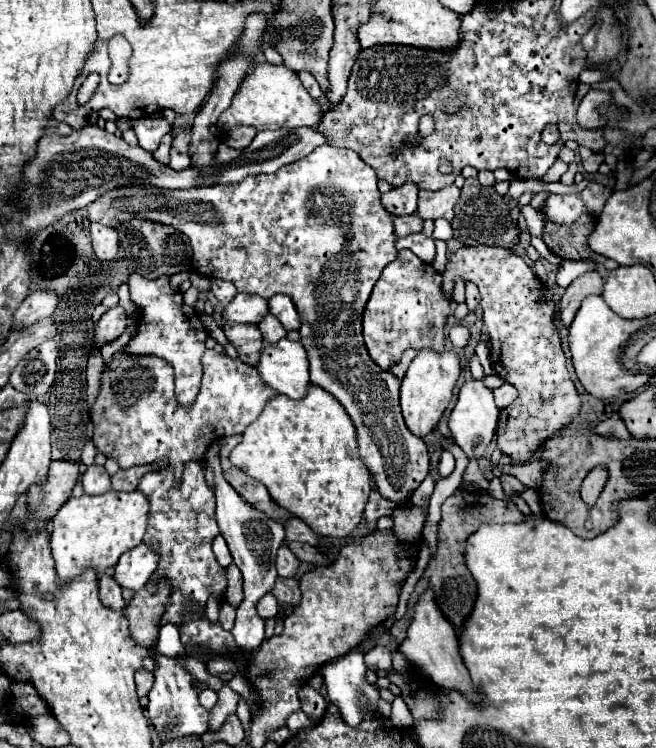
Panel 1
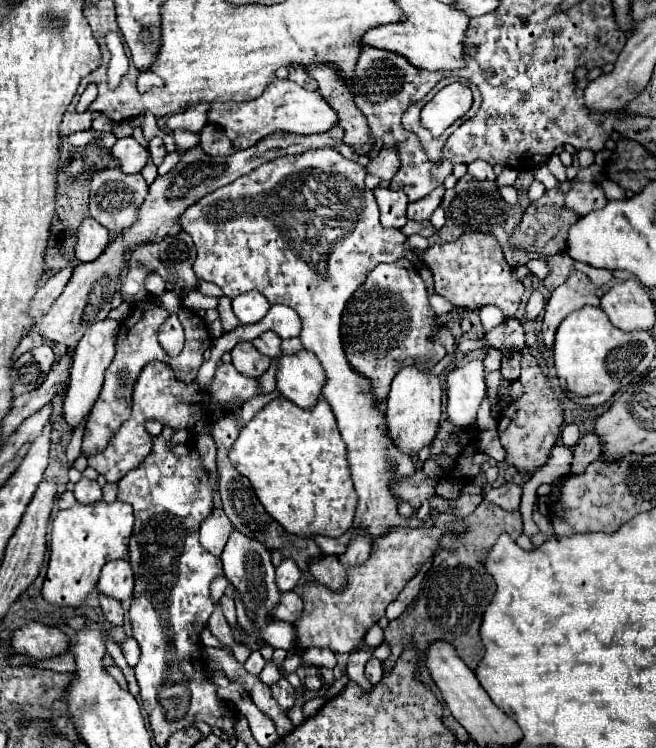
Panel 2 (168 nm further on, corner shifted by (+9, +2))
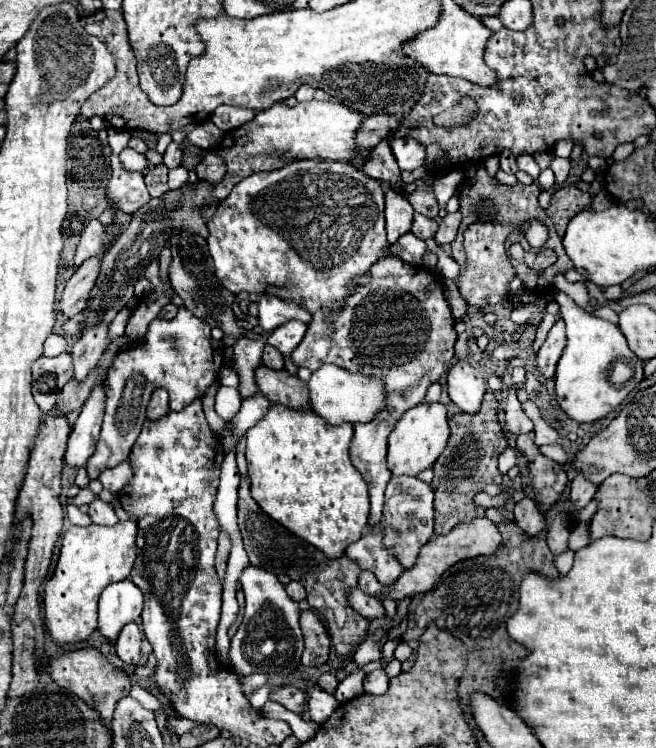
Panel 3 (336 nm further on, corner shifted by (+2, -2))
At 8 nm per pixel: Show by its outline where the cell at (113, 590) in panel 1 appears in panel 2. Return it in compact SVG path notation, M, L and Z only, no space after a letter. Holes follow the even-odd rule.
M99 595L99 601L101 601L101 609L103 609L105 619L115 627L123 627L123 613L125 611L123 611L121 603L115 599L109 599L105 595Z

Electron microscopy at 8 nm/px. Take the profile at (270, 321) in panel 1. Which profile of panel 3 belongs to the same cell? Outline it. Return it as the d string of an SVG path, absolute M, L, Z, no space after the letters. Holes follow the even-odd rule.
M266 345L264 347L262 363L266 367L272 367L272 369L284 369L284 357L282 357L282 353L276 347L272 347L272 345Z

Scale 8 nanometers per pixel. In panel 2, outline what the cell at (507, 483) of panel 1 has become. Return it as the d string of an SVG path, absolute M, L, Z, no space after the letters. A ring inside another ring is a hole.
M505 483L501 487L493 487L489 493L485 493L485 499L503 507L505 511L519 511L521 487L515 483Z

